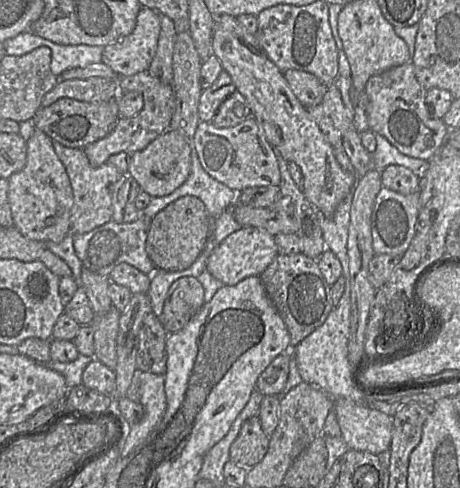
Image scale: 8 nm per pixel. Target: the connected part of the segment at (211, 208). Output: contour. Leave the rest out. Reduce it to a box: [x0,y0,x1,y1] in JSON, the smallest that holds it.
[141,144,239,220]

